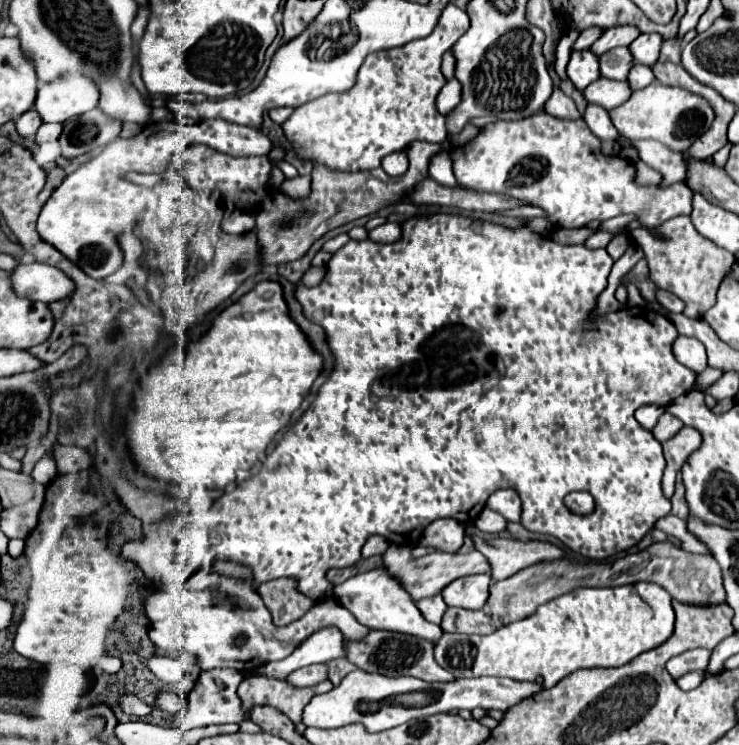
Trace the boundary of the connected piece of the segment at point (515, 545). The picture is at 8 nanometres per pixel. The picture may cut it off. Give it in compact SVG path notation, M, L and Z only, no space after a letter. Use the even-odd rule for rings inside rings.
M475 537L475 549L481 551L489 565L491 565L491 579L507 579L515 571L537 563L545 559L559 559L559 555L565 555L563 549L559 549L553 543L547 541L517 541L507 537L493 537L493 539L481 539Z

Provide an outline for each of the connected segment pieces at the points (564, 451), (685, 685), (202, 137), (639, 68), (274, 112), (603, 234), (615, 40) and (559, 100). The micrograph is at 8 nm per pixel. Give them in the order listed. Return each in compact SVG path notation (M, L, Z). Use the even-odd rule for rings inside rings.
M435 213L435 215L415 215L415 217L409 217L401 223L401 239L395 241L395 243L389 243L389 245L381 245L381 243L373 243L369 239L365 241L349 241L345 247L341 247L337 253L333 253L333 259L331 259L331 265L327 265L327 275L325 279L317 285L317 287L303 287L299 285L297 287L297 299L299 303L303 305L305 309L305 315L307 319L311 319L313 323L319 323L325 333L327 333L327 341L329 341L329 347L335 355L335 369L333 373L329 375L329 381L319 389L319 395L317 399L313 401L313 405L303 413L303 417L297 421L297 425L293 425L293 429L289 433L283 435L283 439L279 441L277 449L267 457L263 469L253 475L251 479L243 481L243 485L237 485L231 493L223 493L219 499L213 501L213 505L199 517L189 517L187 513L181 513L177 517L163 517L159 523L153 523L141 539L135 539L135 541L129 541L123 545L121 549L121 557L125 557L127 561L135 563L143 575L155 583L163 583L163 577L169 573L169 553L175 555L173 561L171 561L171 567L173 569L181 569L181 567L187 567L189 573L195 573L195 571L201 571L205 567L209 567L211 563L215 561L231 561L231 563L239 563L239 565L245 565L253 571L253 581L257 585L265 583L265 581L271 581L271 579L279 579L279 577L291 577L297 581L297 591L307 595L309 599L313 601L319 601L319 599L325 599L325 597L331 597L333 595L333 584L326 578L326 573L331 569L331 567L349 567L349 565L355 565L359 559L361 559L361 547L365 545L365 541L371 537L371 535L381 535L381 537L387 537L389 543L417 543L421 539L421 533L423 529L433 523L435 519L445 519L445 517L451 517L459 523L471 523L477 519L479 511L483 511L485 507L485 501L487 497L497 491L497 489L505 489L505 487L513 487L521 501L523 501L523 527L529 529L529 531L537 531L537 533L547 533L547 535L553 535L557 537L565 547L569 547L573 553L581 553L589 559L609 559L613 557L615 553L619 551L627 551L631 547L635 547L651 529L653 525L669 515L671 511L671 503L669 499L663 495L661 491L661 475L663 475L663 469L665 469L665 457L663 457L663 451L661 451L661 443L653 437L653 433L649 429L645 429L639 421L635 421L635 409L639 409L641 405L647 405L647 403L655 403L655 405L669 405L673 399L677 399L679 395L685 395L687 391L693 389L695 385L695 379L697 375L691 373L691 369L687 369L685 365L681 365L673 353L671 353L671 345L673 341L679 337L679 333L675 331L675 325L661 313L649 309L649 307L625 307L621 311L613 311L613 313L607 313L607 315L597 315L593 313L595 307L597 307L597 297L599 293L607 287L607 275L611 271L611 265L613 265L613 259L609 257L609 253L605 249L587 249L585 245L561 245L561 243L555 243L551 237L543 237L539 233L535 233L531 227L515 227L515 229L509 229L505 225L497 225L497 223L491 223L491 221L481 221L481 219L471 219L471 217L463 217L463 215L453 215L453 213ZM571 491L587 491L593 495L595 499L595 511L593 515L587 515L587 517L581 517L581 515L573 515L571 511L567 511L567 507L563 505L563 497Z
M693 671L693 673L687 673L683 675L677 685L683 689L683 691L689 691L689 689L695 689L697 685L701 685L701 681L705 679L705 671Z
M207 119L195 125L149 123L139 135L131 139L117 137L97 157L83 163L75 173L65 177L61 187L53 191L53 195L41 209L37 221L37 231L41 239L67 255L67 259L83 269L89 277L109 277L123 265L123 251L119 251L115 235L119 235L119 231L133 231L139 213L155 213L157 209L155 193L151 189L125 181L123 175L129 171L149 173L149 165L155 165L155 161L169 161L173 153L171 149L187 149L195 143L207 145L233 157L265 155L271 149L269 139L257 129L243 127L225 119Z
M635 65L631 69L631 75L629 75L629 83L631 83L631 89L637 91L637 89L643 89L647 85L651 85L655 81L655 75L653 75L653 67L649 65Z
M281 107L281 109L271 109L269 111L269 117L271 117L271 121L273 123L277 123L277 125L283 125L287 119L289 119L289 115L293 113L293 109L291 107Z
M597 229L593 231L593 235L585 241L587 247L607 247L607 243L615 237L617 233L609 233L609 231L603 231L603 229Z
M619 25L619 27L611 27L605 29L605 33L595 41L595 45L591 47L591 51L595 51L597 55L603 55L605 51L619 47L619 45L631 45L637 37L641 35L641 31L633 25Z
M549 67L548 71L553 80L553 95L551 95L551 99L547 101L545 111L547 111L549 115L553 115L553 117L559 117L559 119L579 119L581 115L579 115L579 111L577 111L577 107L575 107L575 101L569 99L567 95L563 95L563 93L559 91L559 77L554 68Z

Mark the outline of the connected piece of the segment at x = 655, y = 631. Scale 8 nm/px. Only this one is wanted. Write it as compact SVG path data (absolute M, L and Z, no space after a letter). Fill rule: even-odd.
M635 583L635 585L623 585L623 587L579 587L573 589L571 593L559 595L553 601L541 605L531 617L515 621L511 625L503 625L501 629L489 633L489 635L461 635L461 633L443 633L439 637L439 641L435 643L435 661L447 669L449 673L453 673L455 677L483 677L483 675L493 675L493 677L509 677L509 679L519 679L519 681L535 681L539 675L543 677L543 687L549 689L553 685L557 685L563 677L567 677L569 673L577 671L577 669L585 669L585 667L621 667L625 663L629 663L631 659L635 659L639 653L649 651L653 647L659 647L661 643L665 643L669 639L669 635L673 633L673 623L675 623L675 613L671 607L671 595L659 587L657 583Z

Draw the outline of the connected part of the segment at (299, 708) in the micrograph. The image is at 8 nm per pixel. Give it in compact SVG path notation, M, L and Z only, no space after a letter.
M251 675L241 681L239 697L243 705L251 709L253 705L271 705L285 713L293 723L301 723L303 707L317 695L317 691L331 691L331 681L321 681L313 687L295 687L287 679L275 679L267 675Z

